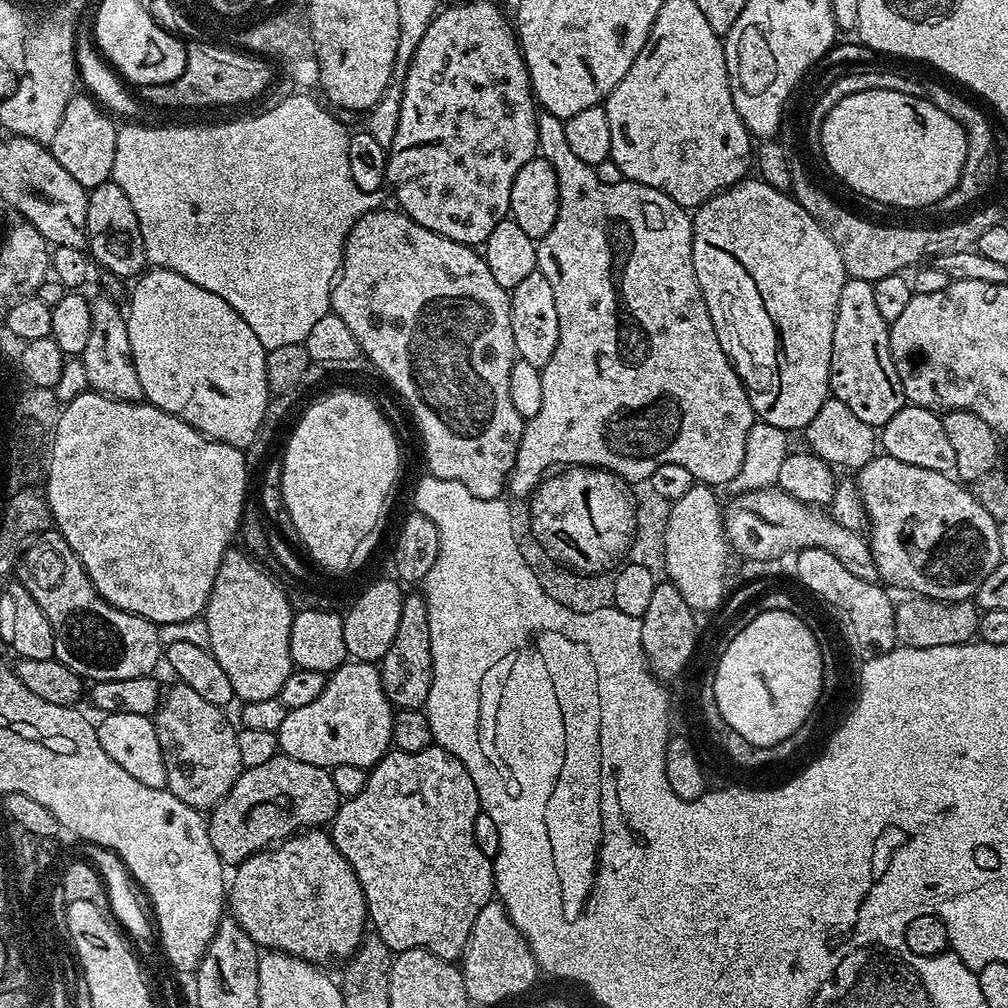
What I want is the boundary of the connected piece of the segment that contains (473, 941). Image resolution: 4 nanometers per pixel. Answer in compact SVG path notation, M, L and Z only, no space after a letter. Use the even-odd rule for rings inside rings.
M493 902L478 910L478 918L474 918L474 926L464 948L462 971L468 999L473 1005L500 1004L511 996L522 995L535 982L538 965L534 954L503 904Z

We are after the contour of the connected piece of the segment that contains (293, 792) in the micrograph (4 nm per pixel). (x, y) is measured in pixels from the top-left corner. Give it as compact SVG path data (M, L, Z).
M277 754L270 762L262 762L262 766L241 771L232 789L207 817L208 837L225 865L235 866L247 856L263 852L290 836L331 825L341 803L342 797L334 790L334 778L329 769Z

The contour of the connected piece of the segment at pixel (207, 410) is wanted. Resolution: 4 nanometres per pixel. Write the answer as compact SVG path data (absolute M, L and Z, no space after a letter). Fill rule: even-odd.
M165 268L145 271L132 288L132 302L126 306L128 337L134 370L138 370L138 382L143 399L184 420L210 440L220 440L243 449L255 440L263 422L263 412L270 399L266 382L267 351L258 342L258 334L246 326L246 322L218 294L194 286L188 278L174 274Z

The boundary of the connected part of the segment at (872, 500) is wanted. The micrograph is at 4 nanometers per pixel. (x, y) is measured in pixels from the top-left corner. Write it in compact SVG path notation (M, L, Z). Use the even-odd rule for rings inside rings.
M877 454L870 462L866 462L866 466L858 469L854 483L860 491L870 532L872 528L870 543L874 566L885 585L893 589L909 588L912 591L909 593L929 600L972 600L990 570L1000 564L998 521L987 513L959 479L949 473L910 466L910 462L898 462L898 458Z

